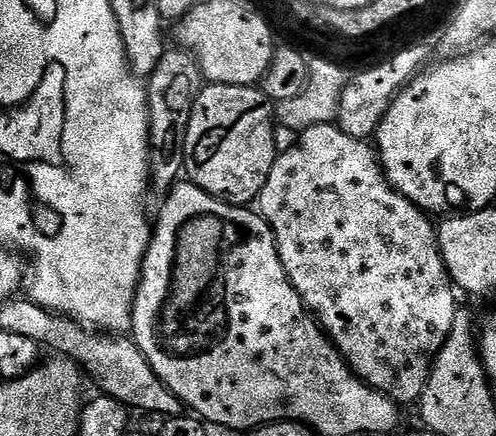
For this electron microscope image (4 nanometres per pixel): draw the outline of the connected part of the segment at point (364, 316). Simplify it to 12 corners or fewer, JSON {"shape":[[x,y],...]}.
{"shape":[[313,126],[257,209],[350,371],[417,403],[459,303],[375,147]]}

